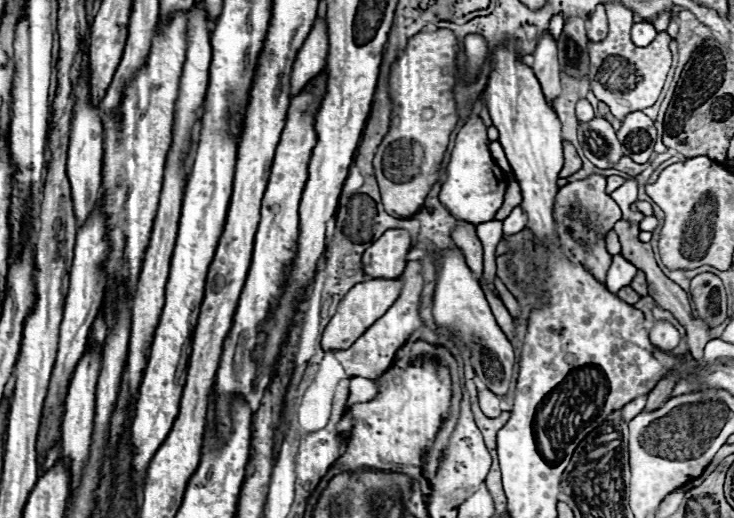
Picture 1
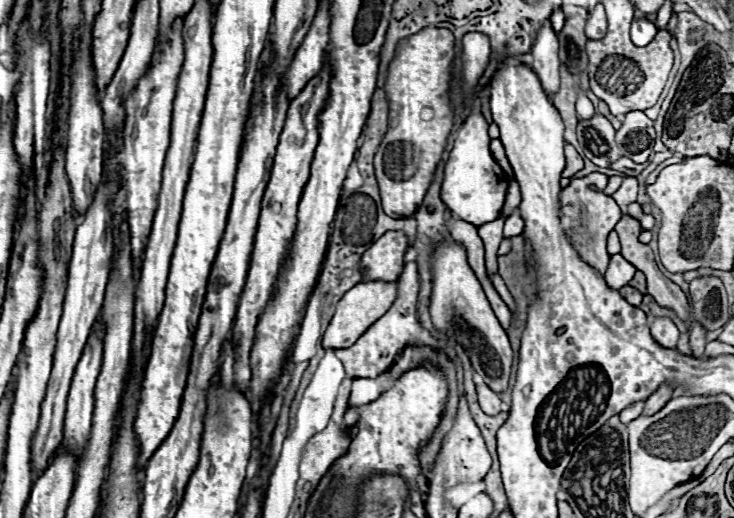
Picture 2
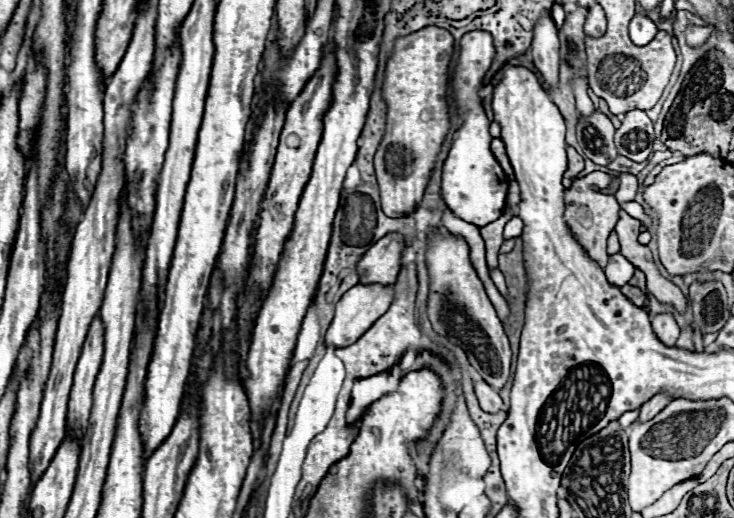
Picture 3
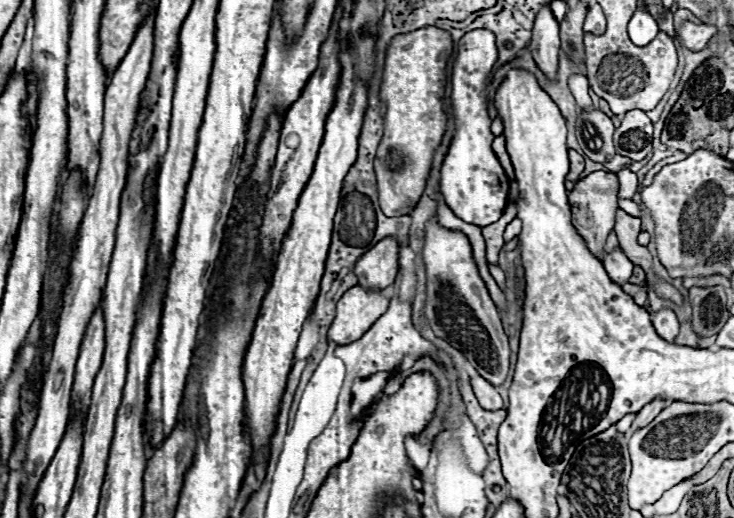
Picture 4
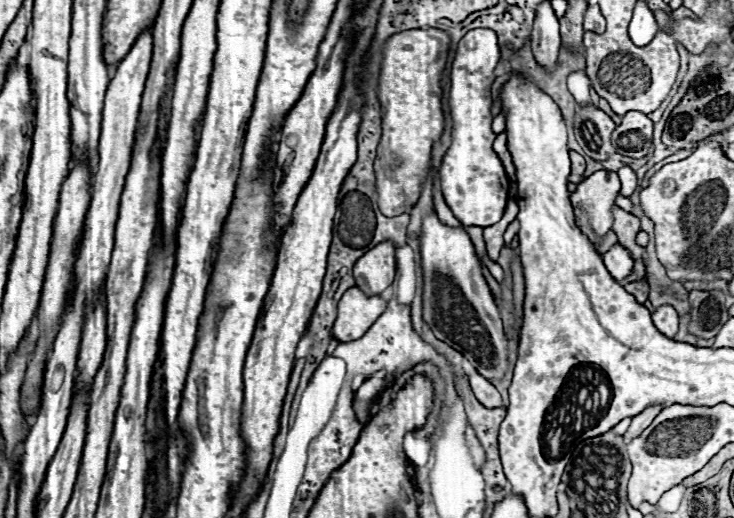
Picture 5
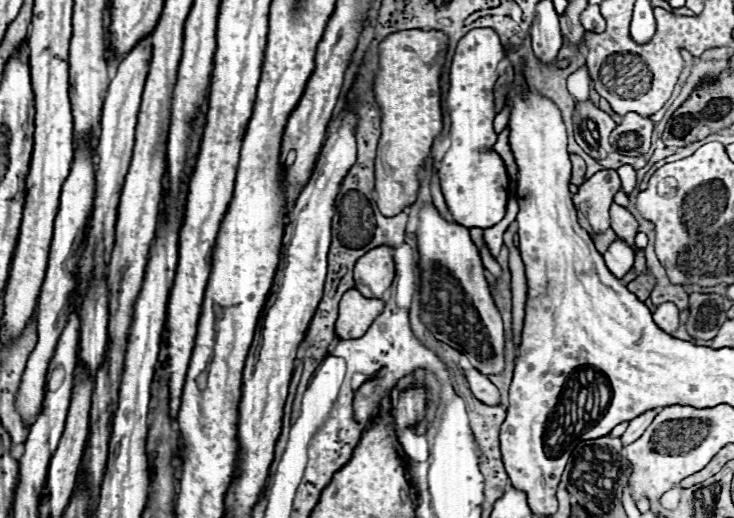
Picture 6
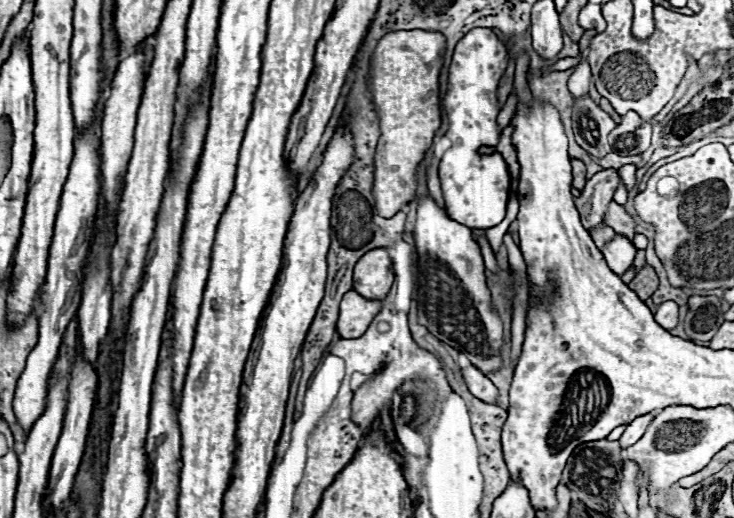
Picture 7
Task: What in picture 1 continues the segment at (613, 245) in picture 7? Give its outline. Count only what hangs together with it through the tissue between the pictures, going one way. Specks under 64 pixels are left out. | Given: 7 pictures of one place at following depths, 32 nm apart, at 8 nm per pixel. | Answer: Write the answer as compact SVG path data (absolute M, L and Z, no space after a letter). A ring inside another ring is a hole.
M620 254L612 258L612 264L606 274L606 286L610 292L618 292L624 286L630 286L632 278L636 276L636 266L632 266L628 260L624 260Z

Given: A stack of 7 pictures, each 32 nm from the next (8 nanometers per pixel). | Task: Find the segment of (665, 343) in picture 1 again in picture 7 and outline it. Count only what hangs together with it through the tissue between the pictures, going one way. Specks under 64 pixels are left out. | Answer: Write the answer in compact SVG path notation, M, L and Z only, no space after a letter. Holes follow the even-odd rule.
M672 300L662 302L662 304L658 306L654 318L656 318L656 322L658 322L662 328L666 328L666 330L676 328L676 324L678 324L678 304L672 302Z

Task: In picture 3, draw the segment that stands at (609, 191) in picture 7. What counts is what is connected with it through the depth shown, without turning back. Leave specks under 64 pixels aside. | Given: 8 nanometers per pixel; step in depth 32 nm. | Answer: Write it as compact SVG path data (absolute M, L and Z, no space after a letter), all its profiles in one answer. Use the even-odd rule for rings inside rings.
M592 172L592 174L584 176L584 178L574 180L572 188L564 192L564 200L566 200L566 206L568 206L568 224L570 224L572 232L574 232L574 236L584 246L584 250L588 252L588 256L592 260L596 260L600 264L600 268L604 268L604 264L608 262L606 238L614 230L614 224L616 224L618 212L620 212L620 206L618 206L616 198L614 198L614 192L608 192L612 182L614 182L612 174Z

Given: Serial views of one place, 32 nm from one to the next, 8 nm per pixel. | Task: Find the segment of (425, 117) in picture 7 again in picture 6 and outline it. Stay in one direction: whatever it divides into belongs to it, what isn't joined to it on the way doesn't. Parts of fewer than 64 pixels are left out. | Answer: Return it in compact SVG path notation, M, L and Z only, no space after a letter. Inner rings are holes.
M402 30L402 32L394 32L390 36L386 36L380 46L378 46L378 70L376 70L376 78L374 78L374 98L376 98L376 104L380 108L380 118L382 118L382 138L378 142L378 152L376 152L376 194L378 194L378 210L382 212L382 216L390 218L390 216L396 216L402 212L404 206L410 206L416 196L418 196L418 172L430 152L430 146L434 142L434 138L440 134L442 130L442 110L440 110L440 72L442 72L442 66L444 66L444 58L446 58L446 46L448 46L448 38L446 34L438 32L438 30Z

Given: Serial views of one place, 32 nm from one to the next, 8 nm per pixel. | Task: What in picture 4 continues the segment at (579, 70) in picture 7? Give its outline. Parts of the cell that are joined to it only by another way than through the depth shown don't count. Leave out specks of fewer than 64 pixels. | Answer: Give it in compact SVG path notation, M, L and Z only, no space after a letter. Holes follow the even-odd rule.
M572 74L570 80L568 80L568 86L570 86L570 90L572 90L578 106L580 106L582 110L590 110L590 108L592 108L592 100L590 100L590 96L588 96L588 90L590 90L588 78L586 78L584 74Z

